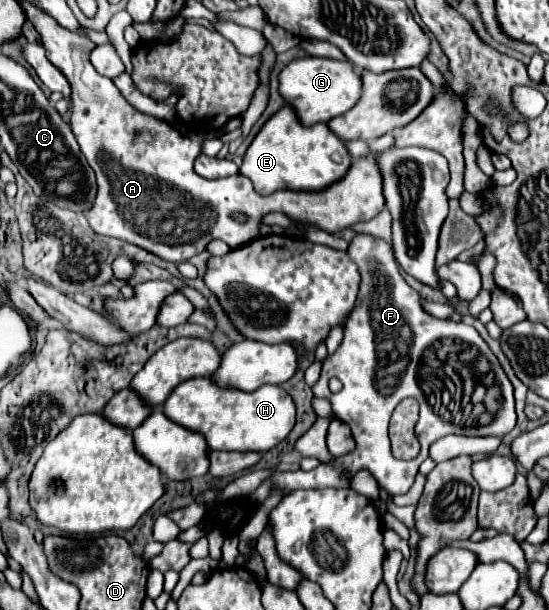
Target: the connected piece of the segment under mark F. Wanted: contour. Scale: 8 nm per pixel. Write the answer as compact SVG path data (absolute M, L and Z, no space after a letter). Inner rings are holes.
M354 234L348 256L362 276L358 300L350 320L344 324L344 340L334 354L326 356L320 380L314 384L312 392L314 396L332 402L336 418L350 426L356 448L310 472L296 470L274 474L254 492L254 504L262 504L274 486L282 488L284 494L298 488L350 488L352 478L360 470L368 470L378 482L378 488L386 490L388 496L406 494L414 484L418 466L428 458L430 444L442 436L502 438L516 426L512 384L498 358L472 326L438 320L422 310L418 292L412 290L400 274L392 244L370 234ZM428 366L432 370L428 370ZM424 370L428 370L428 374L440 370L444 376L440 376L442 380L424 380ZM332 378L342 382L342 390L330 390L328 382ZM408 396L420 402L415 434L422 448L414 460L396 460L390 454L388 420L398 402Z

